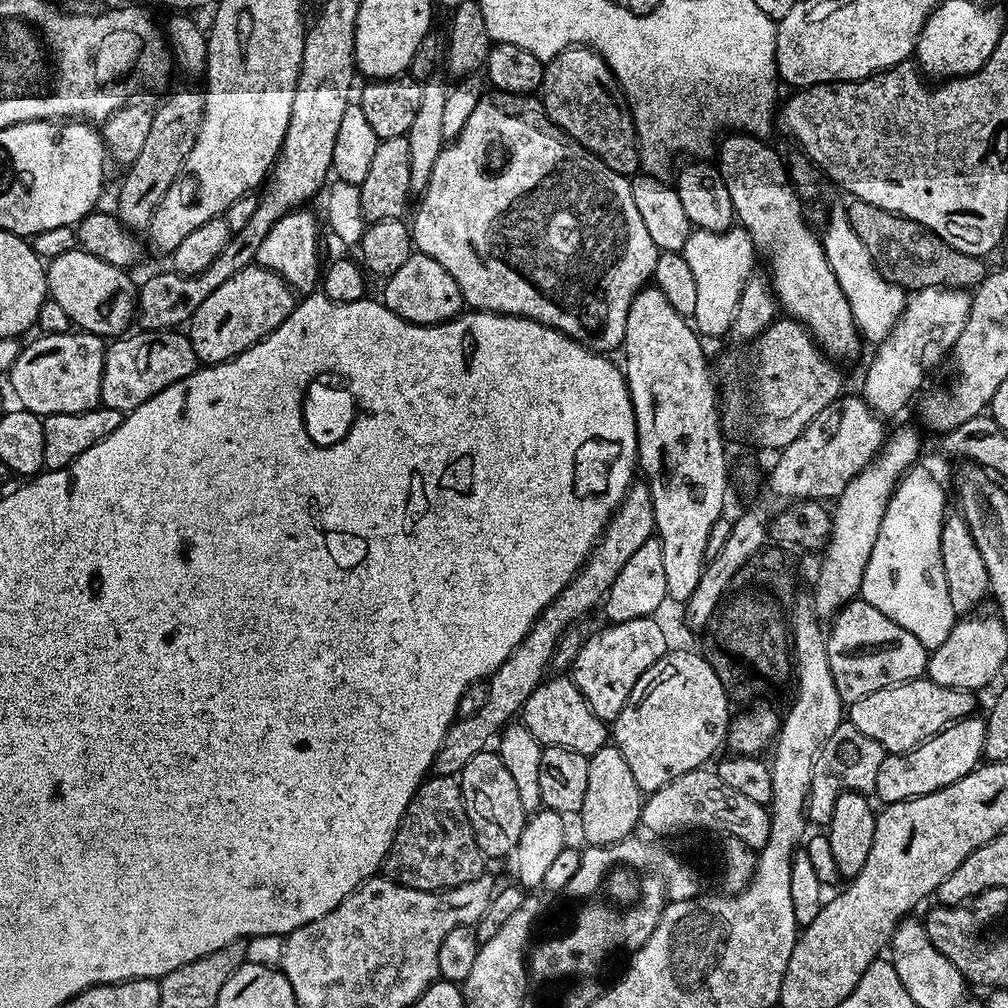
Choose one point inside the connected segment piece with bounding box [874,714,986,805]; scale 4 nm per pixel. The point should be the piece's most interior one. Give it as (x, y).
(955, 751)

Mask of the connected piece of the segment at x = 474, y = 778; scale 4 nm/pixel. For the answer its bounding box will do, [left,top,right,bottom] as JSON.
[458,750,526,857]

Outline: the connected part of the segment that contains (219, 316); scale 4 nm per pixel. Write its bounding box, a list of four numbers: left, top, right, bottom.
[186,266,297,365]

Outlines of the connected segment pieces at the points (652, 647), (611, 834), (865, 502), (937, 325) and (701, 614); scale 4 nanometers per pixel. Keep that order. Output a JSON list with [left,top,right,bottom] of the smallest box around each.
[[570,616,669,722],[578,746,645,846],[811,428,920,618],[862,288,972,418],[683,508,770,628]]

